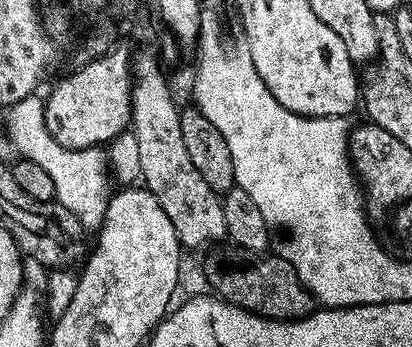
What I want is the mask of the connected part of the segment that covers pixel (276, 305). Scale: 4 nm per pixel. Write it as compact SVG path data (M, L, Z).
M230 245L229 250L213 258L205 266L205 274L216 293L239 308L264 318L305 318L315 309L315 299L299 280L295 268L280 256L251 256L248 250Z

